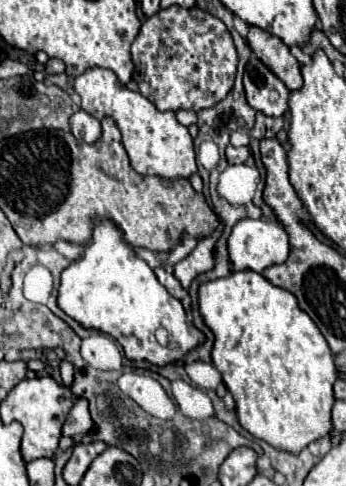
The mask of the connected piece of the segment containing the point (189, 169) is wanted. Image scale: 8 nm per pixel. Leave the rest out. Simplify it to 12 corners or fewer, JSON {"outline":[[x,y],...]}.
{"outline":[[109,68],[73,80],[145,176],[197,172],[193,138]]}

